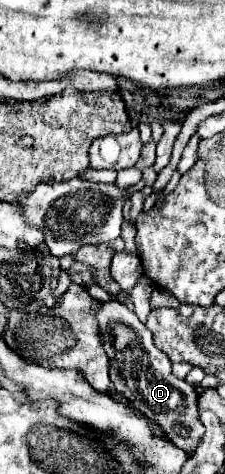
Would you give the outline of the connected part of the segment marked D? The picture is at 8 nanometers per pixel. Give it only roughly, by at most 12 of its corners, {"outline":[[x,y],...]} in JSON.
{"outline":[[123,303],[97,313],[111,387],[193,453],[193,385]]}

